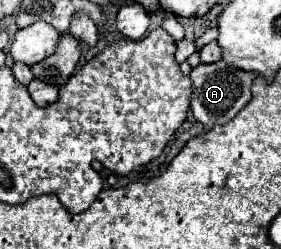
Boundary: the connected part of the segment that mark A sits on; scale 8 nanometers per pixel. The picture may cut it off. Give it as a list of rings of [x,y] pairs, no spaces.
[[[223,60],[213,64],[199,64],[191,70],[189,76],[193,80],[191,110],[195,114],[195,120],[201,122],[207,130],[211,130],[215,124],[227,124],[251,100],[251,82],[255,74],[237,70],[235,66],[229,66]]]

